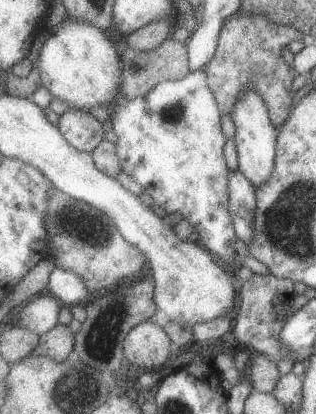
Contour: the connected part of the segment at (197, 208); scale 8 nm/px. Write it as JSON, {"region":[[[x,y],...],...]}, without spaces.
{"region":[[[202,68],[202,70],[196,70],[196,72],[190,73],[186,78],[174,79],[161,82],[148,96],[142,98],[136,98],[136,100],[128,100],[126,95],[119,97],[118,104],[113,106],[111,117],[113,120],[113,130],[118,136],[118,156],[120,156],[120,162],[122,162],[122,168],[127,173],[130,173],[134,178],[137,178],[140,184],[144,184],[146,193],[150,194],[156,205],[164,208],[168,213],[180,212],[190,223],[192,223],[199,233],[198,241],[204,244],[206,248],[210,248],[210,254],[220,258],[230,264],[236,256],[236,236],[237,232],[234,232],[234,226],[232,226],[233,218],[230,216],[229,211],[229,178],[228,168],[226,168],[226,160],[224,160],[224,142],[226,142],[226,136],[222,132],[222,124],[220,124],[220,110],[218,110],[218,101],[214,100],[213,89],[210,86],[210,76],[208,74],[208,68]]]}

